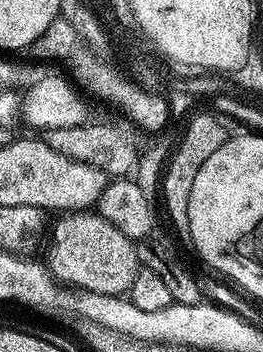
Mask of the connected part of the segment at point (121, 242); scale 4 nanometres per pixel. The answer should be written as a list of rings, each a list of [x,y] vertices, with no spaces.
[[[68,212],[52,226],[46,269],[56,282],[77,291],[123,295],[138,271],[133,239],[118,232],[99,212]]]

